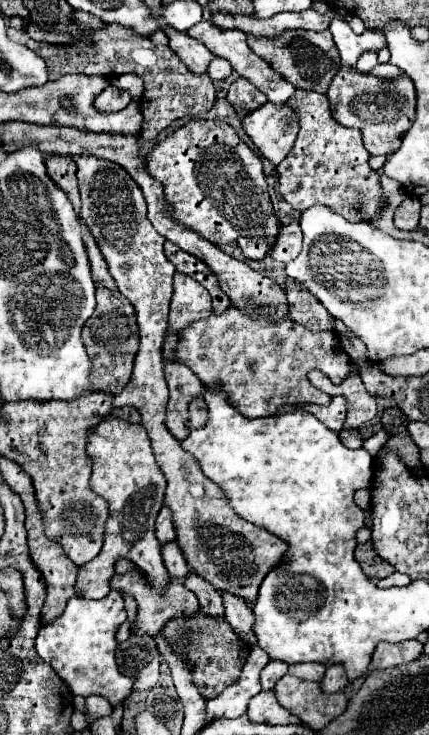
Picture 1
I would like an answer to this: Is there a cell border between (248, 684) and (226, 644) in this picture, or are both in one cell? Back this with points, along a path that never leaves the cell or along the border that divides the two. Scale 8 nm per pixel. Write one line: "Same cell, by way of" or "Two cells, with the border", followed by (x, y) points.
Two cells, with the border (206, 700), (218, 697), (225, 690), (225, 687), (233, 685), (233, 683), (240, 679), (241, 671), (249, 658), (251, 646)

